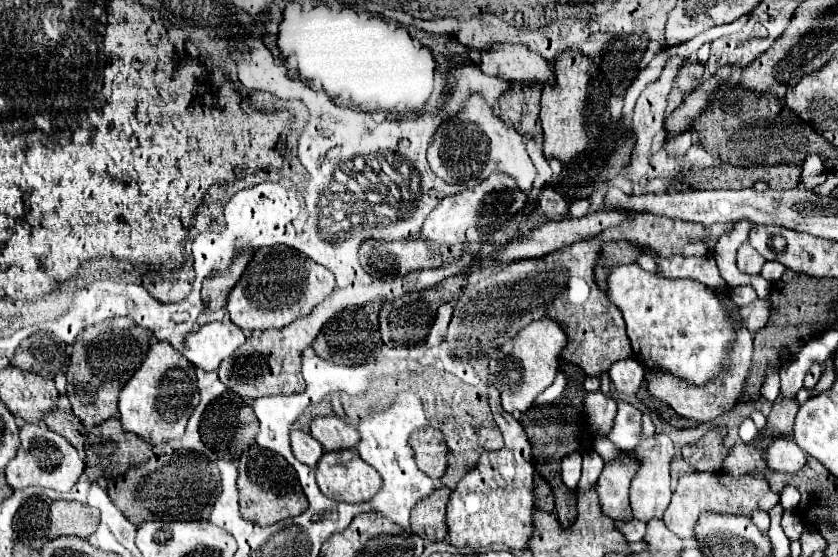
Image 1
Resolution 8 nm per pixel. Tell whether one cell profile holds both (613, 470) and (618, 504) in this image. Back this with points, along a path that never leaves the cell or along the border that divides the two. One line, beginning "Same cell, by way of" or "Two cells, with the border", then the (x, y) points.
Same cell, by way of (620, 487)

